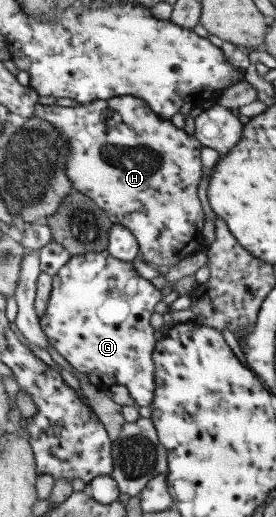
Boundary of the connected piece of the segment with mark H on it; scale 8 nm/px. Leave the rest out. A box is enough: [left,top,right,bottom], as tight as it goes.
[32,96,206,267]

